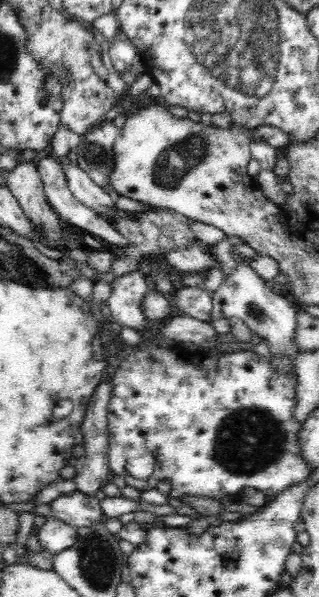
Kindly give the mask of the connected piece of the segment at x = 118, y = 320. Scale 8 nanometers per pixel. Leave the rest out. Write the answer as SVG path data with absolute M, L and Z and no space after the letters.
M140 270L112 278L107 302L115 324L128 326L138 333L148 333L150 326L142 313L140 302L149 287L149 277L144 276Z

